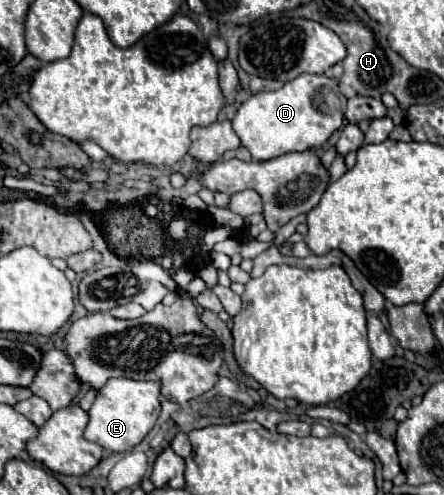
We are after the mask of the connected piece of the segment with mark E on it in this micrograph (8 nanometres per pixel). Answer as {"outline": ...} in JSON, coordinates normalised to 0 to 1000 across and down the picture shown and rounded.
{"outline":[[[245,766],[232,786],[218,790],[214,814],[200,826],[200,855],[187,883],[245,911],[291,911],[313,899],[345,867],[358,830],[358,770],[300,770],[300,766]]]}

